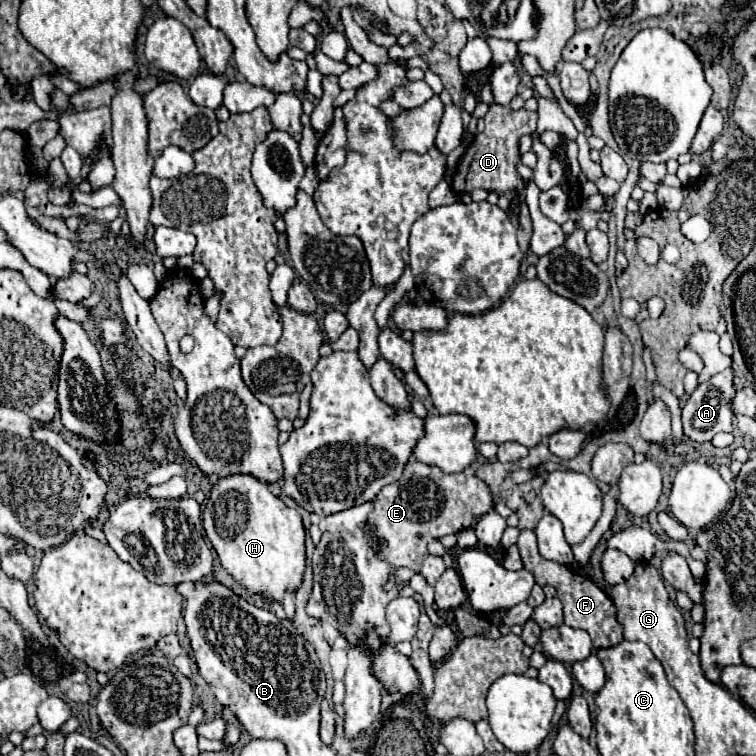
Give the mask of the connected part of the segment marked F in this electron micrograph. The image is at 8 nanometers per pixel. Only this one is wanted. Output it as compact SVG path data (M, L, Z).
M523 529L519 533L517 547L521 551L523 569L527 569L535 577L535 583L541 585L541 587L553 585L557 589L557 597L563 603L563 611L565 611L565 623L569 627L585 629L591 635L595 649L599 649L599 647L613 647L613 645L621 643L621 639L623 639L623 627L617 621L617 607L613 605L611 597L607 597L589 577L575 573L567 565L559 565L559 563L553 563L553 561L543 559L539 555L539 551L537 551L535 531Z

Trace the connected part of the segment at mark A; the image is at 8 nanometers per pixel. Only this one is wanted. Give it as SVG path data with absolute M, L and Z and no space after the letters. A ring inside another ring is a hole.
M731 367L709 377L707 381L699 383L683 407L683 431L685 431L685 435L695 443L707 443L713 439L713 435L717 435L721 431L725 431L725 433L733 431L733 413L729 409L731 397L735 397L733 369Z

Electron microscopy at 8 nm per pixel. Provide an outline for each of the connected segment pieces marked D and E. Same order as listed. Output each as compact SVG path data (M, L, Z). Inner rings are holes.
M493 103L489 113L483 117L485 121L485 131L479 133L475 137L475 141L467 147L465 155L461 157L457 169L455 169L455 179L453 179L453 189L457 193L471 193L473 189L477 187L483 187L487 191L497 191L497 193L511 193L511 191L517 191L519 193L519 199L521 199L521 209L519 209L519 247L521 251L527 255L529 251L529 241L531 241L531 235L533 235L533 225L531 225L531 217L529 217L529 209L525 205L525 199L521 195L521 189L523 189L523 179L521 175L517 173L515 165L519 161L519 137L521 135L529 135L537 129L537 113L535 111L525 111L525 109L519 109L519 111L513 111L511 107L503 107L503 105L497 105Z
M411 459L397 483L391 483L389 487L383 487L373 501L373 511L369 513L369 529L365 535L371 539L373 545L379 549L379 557L393 567L409 567L413 571L419 571L419 565L429 555L427 545L435 539L441 539L443 535L459 533L463 529L469 529L475 525L475 519L489 513L493 509L493 493L485 481L481 481L477 475L465 475L465 473L443 473L435 465L421 463L417 459Z

